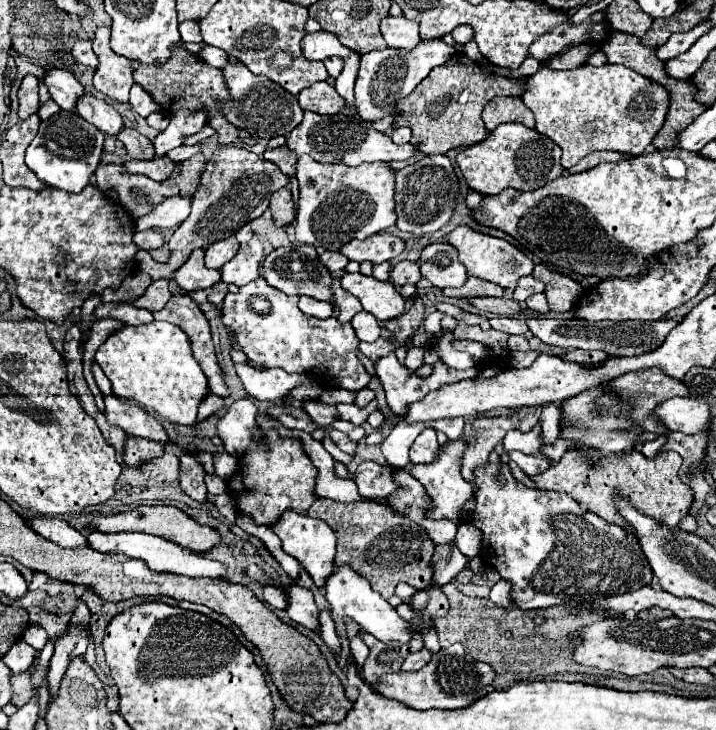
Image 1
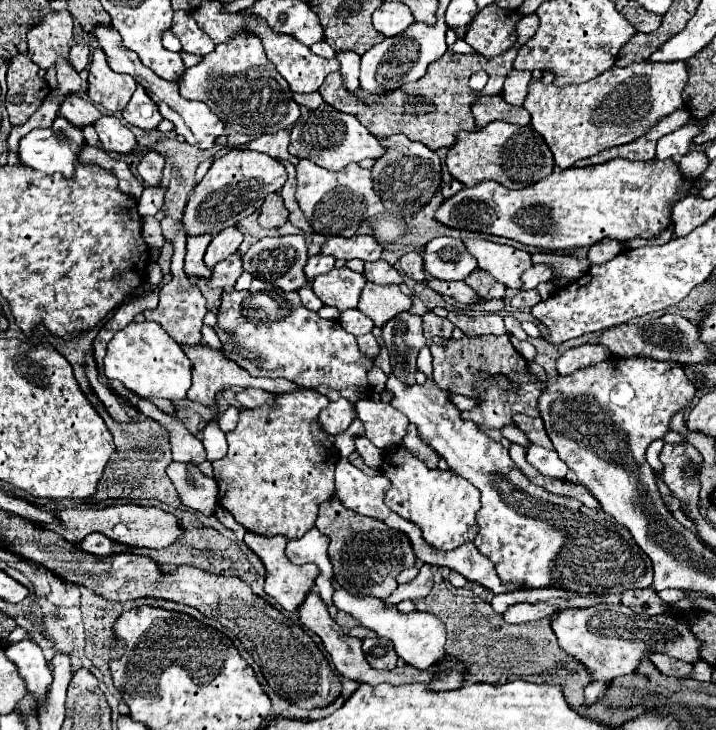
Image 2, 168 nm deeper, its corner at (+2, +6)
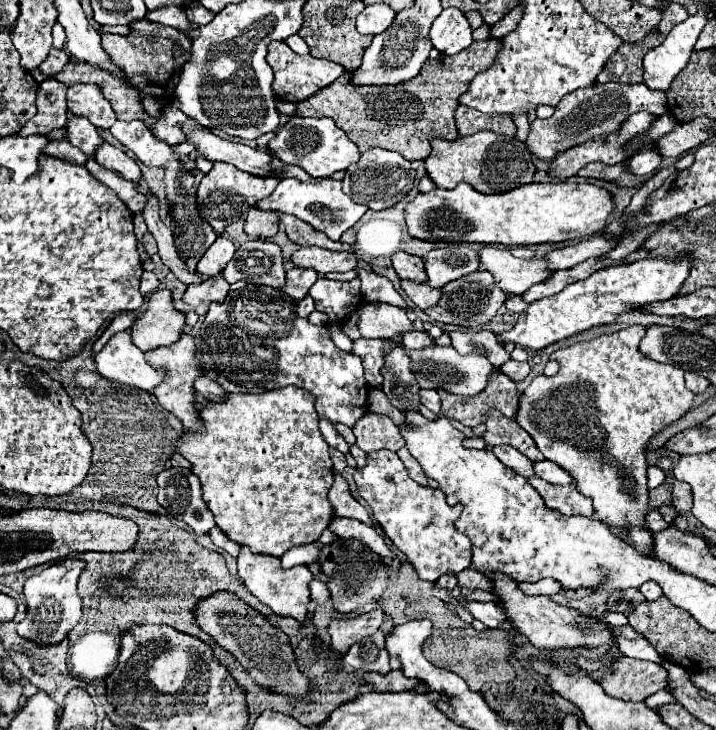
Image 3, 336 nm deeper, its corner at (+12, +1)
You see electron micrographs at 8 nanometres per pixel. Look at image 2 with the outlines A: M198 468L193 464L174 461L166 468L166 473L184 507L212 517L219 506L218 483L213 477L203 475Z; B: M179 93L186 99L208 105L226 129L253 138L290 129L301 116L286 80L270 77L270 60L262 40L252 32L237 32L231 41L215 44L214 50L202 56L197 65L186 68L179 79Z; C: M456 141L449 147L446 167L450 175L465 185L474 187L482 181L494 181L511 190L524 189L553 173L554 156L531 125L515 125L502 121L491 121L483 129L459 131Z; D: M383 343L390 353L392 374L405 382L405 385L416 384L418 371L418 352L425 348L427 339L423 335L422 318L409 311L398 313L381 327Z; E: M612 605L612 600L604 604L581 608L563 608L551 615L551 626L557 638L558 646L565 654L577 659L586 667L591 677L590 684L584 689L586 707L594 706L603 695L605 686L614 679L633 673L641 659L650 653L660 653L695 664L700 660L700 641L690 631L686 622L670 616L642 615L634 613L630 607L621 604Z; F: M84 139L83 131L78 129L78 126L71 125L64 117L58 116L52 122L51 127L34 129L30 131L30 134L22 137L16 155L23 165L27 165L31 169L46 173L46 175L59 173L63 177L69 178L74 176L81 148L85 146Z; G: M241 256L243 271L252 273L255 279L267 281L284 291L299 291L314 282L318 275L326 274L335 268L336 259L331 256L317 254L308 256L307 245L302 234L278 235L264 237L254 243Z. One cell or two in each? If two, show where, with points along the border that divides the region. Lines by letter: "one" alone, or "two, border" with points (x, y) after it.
A: one
B: one
C: one
D: one
E: one
F: one
G: two, border (309, 256), (302, 270), (309, 283)

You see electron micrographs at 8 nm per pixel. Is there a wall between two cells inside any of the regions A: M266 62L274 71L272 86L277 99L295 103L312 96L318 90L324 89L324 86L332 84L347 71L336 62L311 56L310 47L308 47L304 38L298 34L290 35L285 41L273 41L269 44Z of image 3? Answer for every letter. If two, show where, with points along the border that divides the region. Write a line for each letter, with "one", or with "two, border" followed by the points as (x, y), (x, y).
A: two, border (285, 41), (297, 53), (309, 55)

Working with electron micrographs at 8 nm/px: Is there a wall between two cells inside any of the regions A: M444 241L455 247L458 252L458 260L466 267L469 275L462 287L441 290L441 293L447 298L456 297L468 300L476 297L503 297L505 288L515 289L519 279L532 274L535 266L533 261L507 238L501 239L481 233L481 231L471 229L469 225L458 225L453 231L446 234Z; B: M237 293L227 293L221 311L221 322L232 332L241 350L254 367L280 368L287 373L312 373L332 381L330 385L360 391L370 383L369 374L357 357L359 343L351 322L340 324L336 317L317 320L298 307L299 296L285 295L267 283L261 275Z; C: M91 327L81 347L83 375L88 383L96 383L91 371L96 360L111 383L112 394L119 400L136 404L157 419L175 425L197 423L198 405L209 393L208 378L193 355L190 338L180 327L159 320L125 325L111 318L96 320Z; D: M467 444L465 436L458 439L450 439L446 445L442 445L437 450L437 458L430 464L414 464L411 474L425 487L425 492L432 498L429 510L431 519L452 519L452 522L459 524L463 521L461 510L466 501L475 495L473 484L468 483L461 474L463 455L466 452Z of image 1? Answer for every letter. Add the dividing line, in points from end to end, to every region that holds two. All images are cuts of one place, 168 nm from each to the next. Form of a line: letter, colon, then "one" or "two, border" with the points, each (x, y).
A: two, border (469, 276), (479, 276), (504, 288)
B: one
C: two, border (123, 325), (113, 331), (95, 351), (95, 359)
D: one

